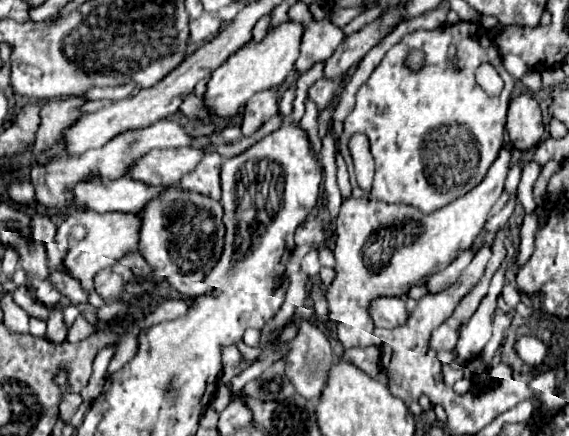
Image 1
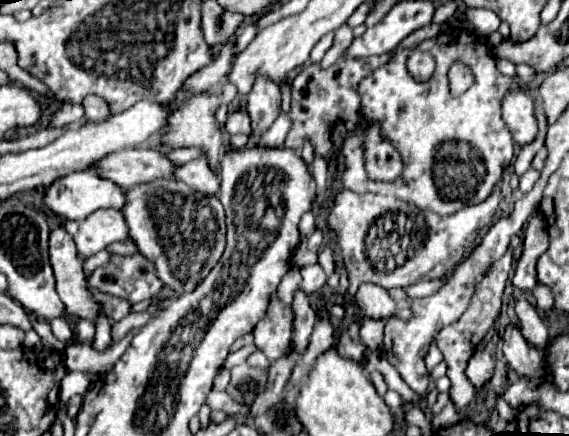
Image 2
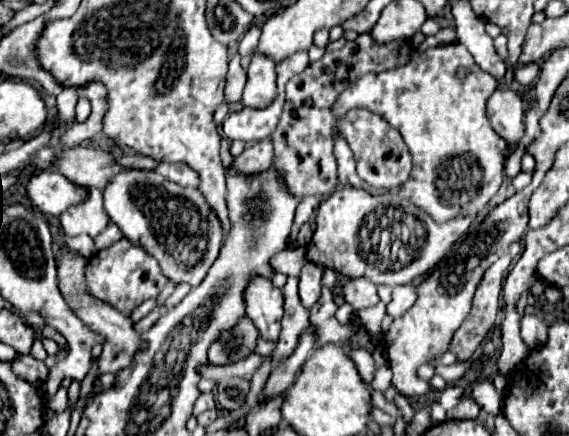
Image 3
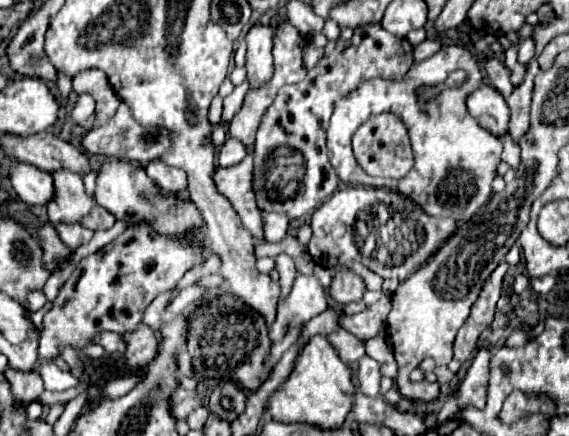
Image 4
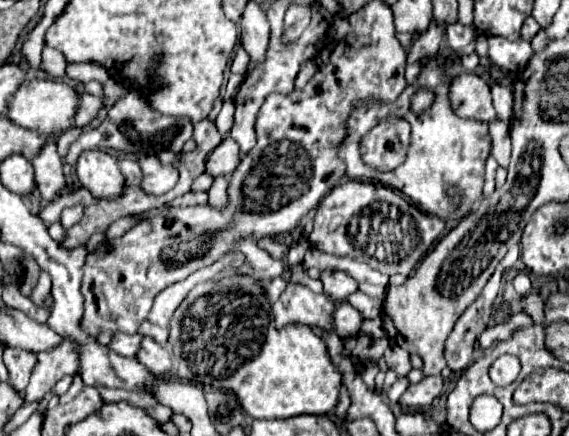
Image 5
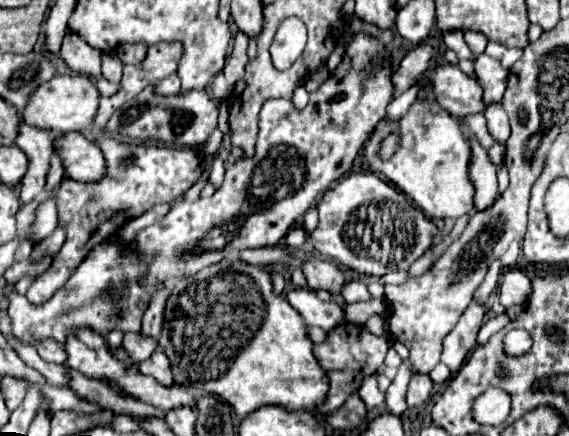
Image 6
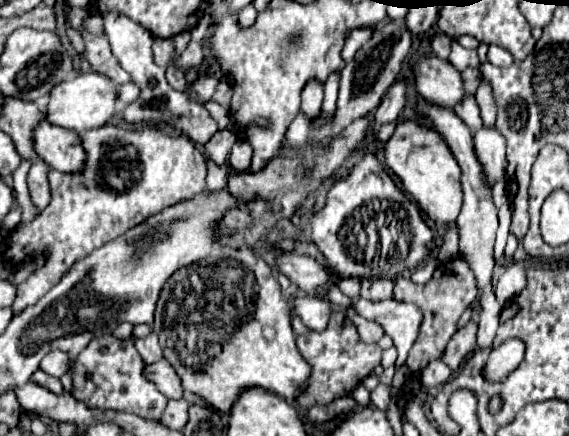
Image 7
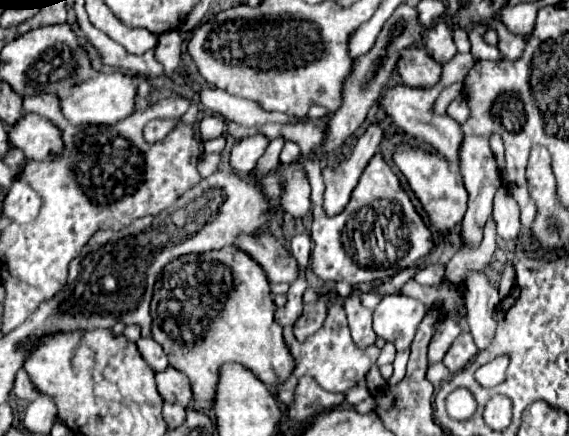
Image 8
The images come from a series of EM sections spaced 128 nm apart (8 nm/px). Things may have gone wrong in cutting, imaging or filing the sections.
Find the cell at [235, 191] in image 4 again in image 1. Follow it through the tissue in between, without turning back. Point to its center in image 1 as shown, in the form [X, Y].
[285, 107]

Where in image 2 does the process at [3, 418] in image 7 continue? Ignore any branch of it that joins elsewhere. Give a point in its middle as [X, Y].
[7, 312]

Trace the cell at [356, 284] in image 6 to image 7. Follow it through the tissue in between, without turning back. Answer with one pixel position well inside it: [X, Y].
[348, 287]

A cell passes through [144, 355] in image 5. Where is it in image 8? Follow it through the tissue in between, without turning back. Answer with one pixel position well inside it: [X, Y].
[175, 388]

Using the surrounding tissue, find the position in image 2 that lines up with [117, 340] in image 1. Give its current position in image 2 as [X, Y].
[110, 338]

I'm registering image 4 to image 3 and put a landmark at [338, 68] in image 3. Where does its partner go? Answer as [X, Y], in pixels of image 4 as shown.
[338, 68]

